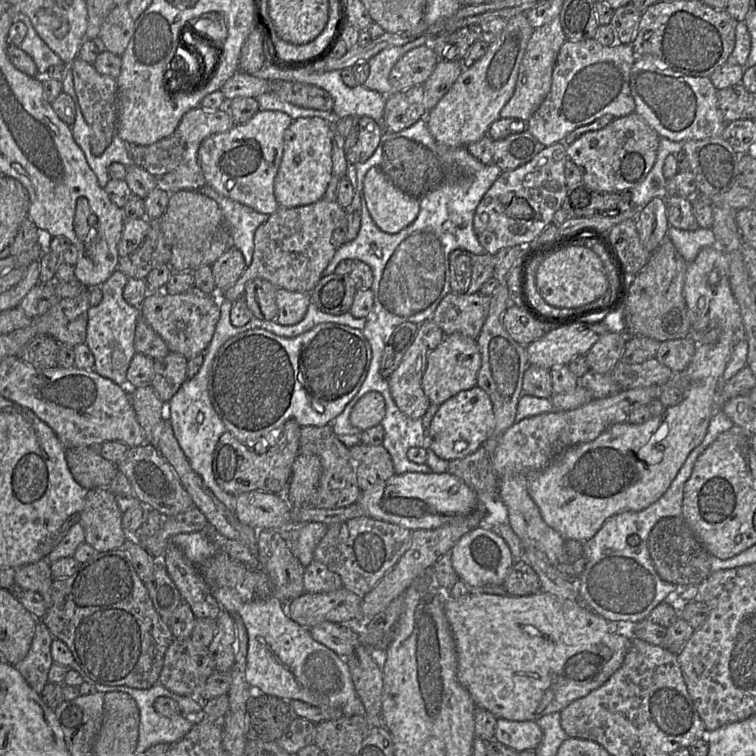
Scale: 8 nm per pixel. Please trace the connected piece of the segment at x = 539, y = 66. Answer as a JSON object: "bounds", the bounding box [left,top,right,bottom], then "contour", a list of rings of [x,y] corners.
{"bounds":[499,16,566,122],"contour":[[[559,16],[533,30],[522,58],[514,93],[499,113],[500,119],[518,119],[527,122],[548,95],[554,65],[562,45],[566,42]]]}

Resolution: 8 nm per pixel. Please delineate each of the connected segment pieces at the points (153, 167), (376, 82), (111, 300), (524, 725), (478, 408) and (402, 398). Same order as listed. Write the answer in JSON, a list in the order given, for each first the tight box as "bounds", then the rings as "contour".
[{"bounds":[128,134,185,177],"contour":[[[172,134],[147,146],[128,144],[128,149],[135,166],[160,177],[180,164],[185,151],[185,141],[180,135]]]},{"bounds":[364,35,428,96],"contour":[[[421,35],[402,46],[390,47],[382,50],[367,62],[369,64],[369,77],[364,83],[368,90],[375,91],[383,96],[392,94],[389,75],[396,62],[407,52],[428,43],[428,36]]]},{"bounds":[85,272,141,388],"contour":[[[115,272],[100,286],[103,293],[99,305],[88,310],[87,335],[85,343],[94,355],[94,371],[102,377],[125,388],[127,371],[132,358],[136,354],[134,337],[136,324],[141,317],[141,309],[129,305],[123,291],[129,278],[122,272]]]},{"bounds":[494,719,542,753],"contour":[[[496,719],[494,739],[518,753],[535,750],[542,735],[542,730],[535,721]]]},{"bounds":[426,386,495,462],"contour":[[[478,386],[461,391],[443,402],[430,423],[426,449],[448,462],[474,453],[493,433],[495,417],[488,394]]]},{"bounds":[387,321,442,419],"contour":[[[432,321],[420,324],[416,337],[398,367],[387,378],[391,396],[399,410],[408,418],[422,419],[430,406],[430,401],[422,388],[422,377],[426,370],[428,355],[442,342],[442,330]]]}]

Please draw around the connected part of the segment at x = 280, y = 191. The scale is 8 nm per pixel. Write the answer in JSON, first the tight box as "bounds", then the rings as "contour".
{"bounds":[274,117,332,208],"contour":[[[319,117],[294,120],[284,134],[283,157],[274,180],[280,208],[310,205],[324,198],[332,174],[332,125]]]}

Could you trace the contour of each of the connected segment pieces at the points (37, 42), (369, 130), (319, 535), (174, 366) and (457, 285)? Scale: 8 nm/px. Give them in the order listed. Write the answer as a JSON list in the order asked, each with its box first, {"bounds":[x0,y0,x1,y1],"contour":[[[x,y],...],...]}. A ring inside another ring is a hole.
[{"bounds":[15,15,64,75],"contour":[[[15,15],[15,22],[16,21],[23,22],[27,27],[27,34],[19,45],[19,48],[34,60],[37,66],[38,75],[45,75],[48,69],[52,66],[64,64],[59,56],[38,36],[30,19],[26,15]]]},{"bounds":[346,116,382,165],"contour":[[[364,116],[357,119],[359,134],[355,145],[346,154],[350,165],[366,162],[376,151],[382,136],[382,129],[372,118]]]},{"bounds":[280,523,327,568],"contour":[[[307,523],[294,526],[288,533],[280,533],[292,554],[306,568],[314,560],[314,550],[327,531],[322,523]]]},{"bounds":[150,352,187,404],"contour":[[[171,352],[154,361],[154,377],[150,386],[164,403],[167,404],[187,380],[187,363],[185,357]]]},{"bounds":[449,250,495,295],"contour":[[[455,250],[449,255],[450,292],[462,295],[477,293],[481,286],[495,275],[495,256],[474,255]]]}]

